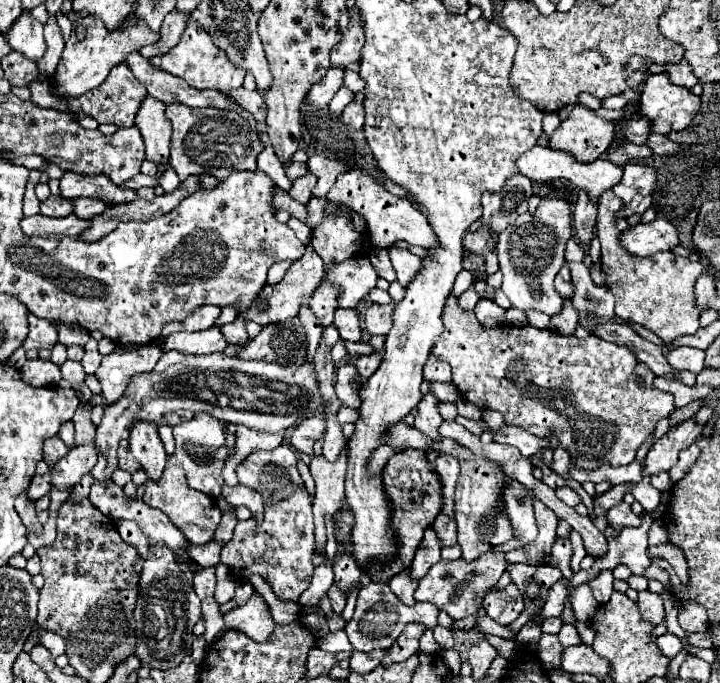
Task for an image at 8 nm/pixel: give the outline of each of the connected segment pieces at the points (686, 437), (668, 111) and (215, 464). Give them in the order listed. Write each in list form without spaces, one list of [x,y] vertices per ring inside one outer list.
[[[693,417],[681,421],[671,427],[661,439],[655,441],[645,459],[645,475],[657,475],[661,471],[669,471],[677,463],[677,455],[681,449],[691,447],[701,435],[703,425],[699,425]]]
[[[667,73],[649,75],[641,93],[639,113],[653,119],[653,133],[671,133],[687,129],[693,115],[701,109],[701,99],[685,87],[669,81]]]
[[[195,413],[191,421],[185,421],[173,427],[177,449],[169,457],[169,463],[181,465],[185,469],[185,475],[189,477],[189,485],[213,499],[217,499],[221,493],[221,485],[223,485],[221,471],[223,471],[225,459],[229,457],[229,449],[225,445],[225,429],[227,429],[225,421],[207,413]]]

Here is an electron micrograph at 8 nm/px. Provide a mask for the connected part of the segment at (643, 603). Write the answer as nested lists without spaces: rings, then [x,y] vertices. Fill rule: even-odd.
[[[641,591],[637,605],[639,605],[641,617],[645,621],[653,621],[655,625],[665,621],[665,609],[663,609],[663,601],[661,601],[659,595],[655,595],[651,591]]]

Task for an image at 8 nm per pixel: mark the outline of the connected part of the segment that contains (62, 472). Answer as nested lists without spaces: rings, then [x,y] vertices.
[[[95,443],[73,447],[57,465],[51,467],[53,473],[53,487],[65,489],[69,485],[75,485],[85,473],[93,469],[97,463],[97,447]]]

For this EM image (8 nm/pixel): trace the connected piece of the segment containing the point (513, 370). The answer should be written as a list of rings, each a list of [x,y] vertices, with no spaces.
[[[449,295],[447,301],[445,301],[445,309],[443,309],[443,333],[441,337],[437,339],[437,345],[433,345],[433,355],[445,359],[451,369],[453,369],[453,383],[457,385],[457,389],[461,391],[461,395],[471,401],[473,405],[481,407],[481,409],[495,409],[495,411],[501,411],[505,421],[509,421],[511,425],[517,425],[521,429],[527,429],[529,433],[533,433],[535,437],[541,437],[541,439],[547,439],[551,433],[555,433],[559,437],[559,445],[563,445],[571,457],[577,457],[577,465],[593,465],[593,469],[601,467],[601,465],[629,465],[633,459],[635,459],[635,453],[637,449],[641,447],[641,443],[645,441],[645,437],[649,437],[657,425],[659,419],[667,417],[675,405],[673,405],[673,395],[671,393],[665,393],[665,391],[659,391],[655,387],[645,387],[645,383],[639,383],[637,381],[637,375],[633,373],[635,365],[637,365],[637,357],[635,353],[625,347],[625,345],[615,345],[615,343],[609,343],[609,341],[603,341],[595,335],[589,335],[585,339],[577,339],[575,335],[561,335],[553,329],[535,329],[531,325],[523,325],[523,327],[515,327],[515,325],[497,325],[497,327],[483,327],[475,313],[473,311],[465,311],[459,307],[457,303],[457,297]]]

